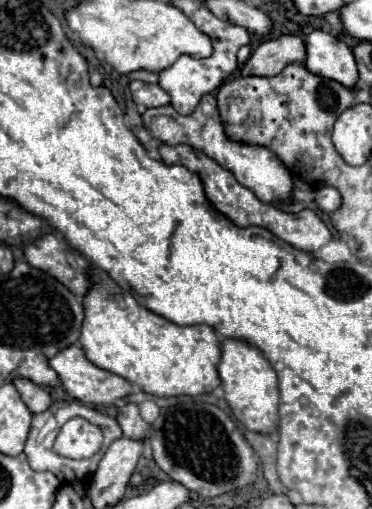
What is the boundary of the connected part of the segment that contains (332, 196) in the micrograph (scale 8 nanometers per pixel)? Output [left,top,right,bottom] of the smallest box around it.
[316,186,342,212]

